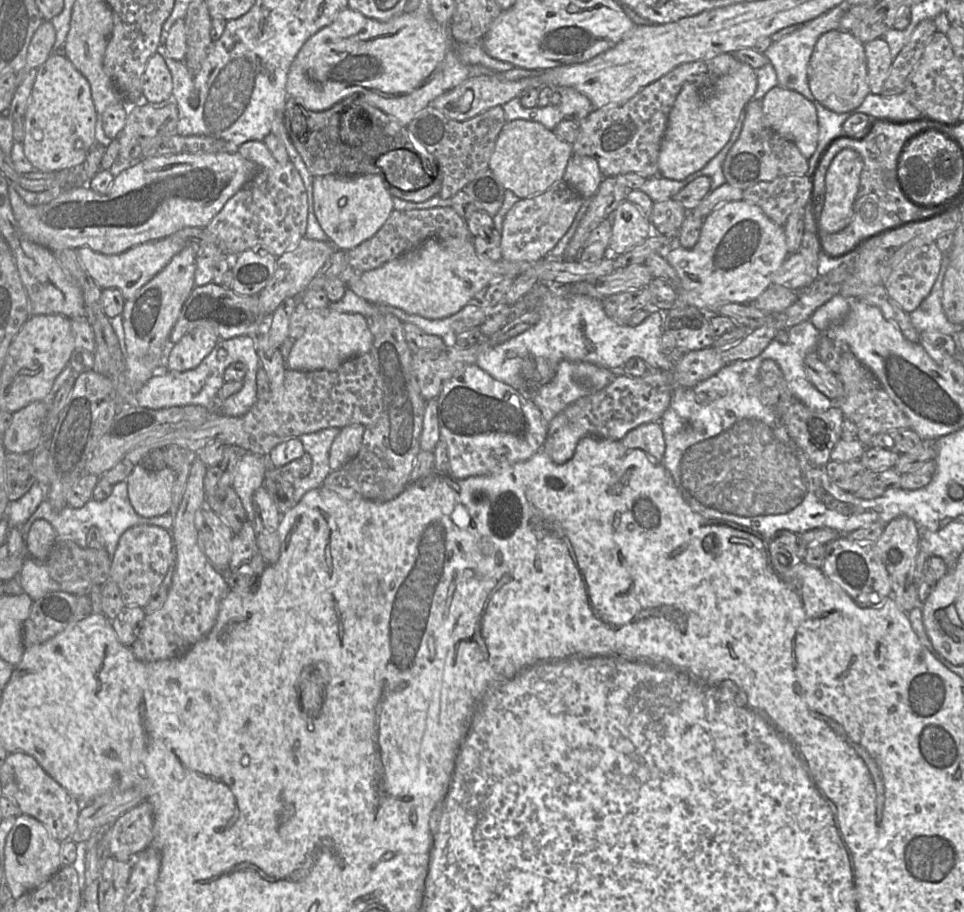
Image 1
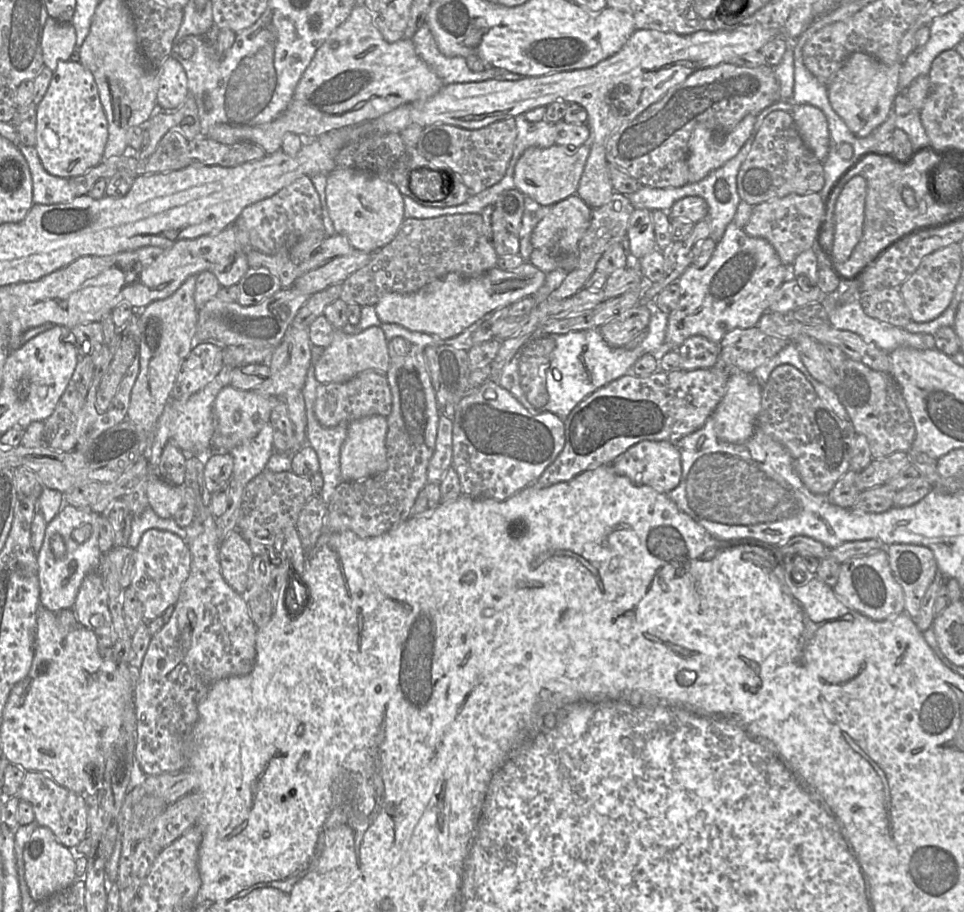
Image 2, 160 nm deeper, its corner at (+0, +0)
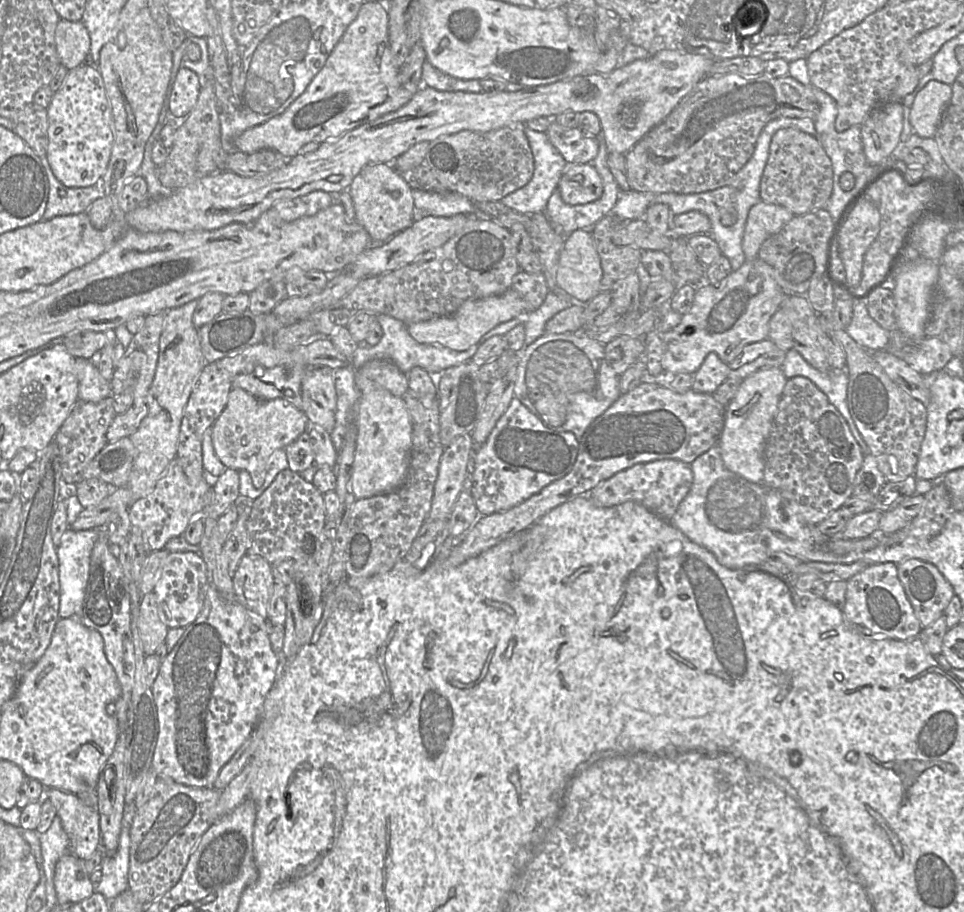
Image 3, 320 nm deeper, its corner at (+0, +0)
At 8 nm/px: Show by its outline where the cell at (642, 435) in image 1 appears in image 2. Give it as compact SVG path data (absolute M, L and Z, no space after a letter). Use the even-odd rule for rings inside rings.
M641 441L615 459L612 469L637 485L652 487L657 492L668 494L675 489L682 477L682 462L677 446L669 441Z

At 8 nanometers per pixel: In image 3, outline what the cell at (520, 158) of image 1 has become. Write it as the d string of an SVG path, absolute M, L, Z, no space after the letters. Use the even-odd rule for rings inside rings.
M567 163L556 190L566 204L581 205L598 200L603 183L592 163Z

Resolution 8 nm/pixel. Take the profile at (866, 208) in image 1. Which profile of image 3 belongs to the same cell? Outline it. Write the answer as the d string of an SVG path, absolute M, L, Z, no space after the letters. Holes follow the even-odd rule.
M891 168L883 171L871 182L864 193L878 208L881 220L879 234L864 255L861 281L857 286L849 287L849 293L854 298L865 297L873 288L883 285L888 279L911 227L932 198L933 188L925 181L911 185L900 170Z

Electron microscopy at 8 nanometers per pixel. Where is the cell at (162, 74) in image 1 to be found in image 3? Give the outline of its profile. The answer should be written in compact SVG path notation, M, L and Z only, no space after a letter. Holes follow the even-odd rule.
M181 67L169 95L169 110L177 118L186 118L195 107L202 89L196 73Z

